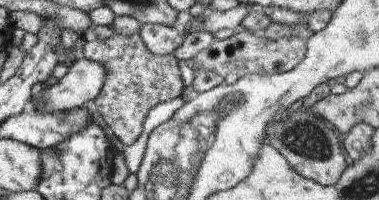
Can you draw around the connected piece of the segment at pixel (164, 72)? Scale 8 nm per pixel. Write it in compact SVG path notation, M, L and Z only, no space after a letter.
M139 33L127 38L113 37L108 42L87 38L83 47L84 57L99 62L106 70L104 88L96 99L96 111L106 121L112 133L124 144L133 146L143 137L143 127L148 113L168 100L181 96L183 79L177 58L173 55L154 55L146 49Z

